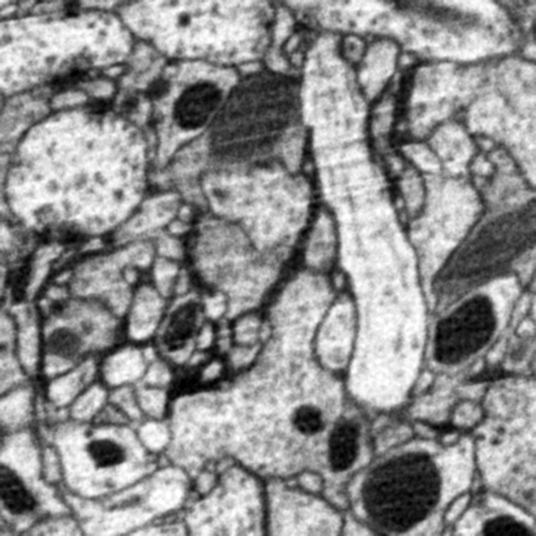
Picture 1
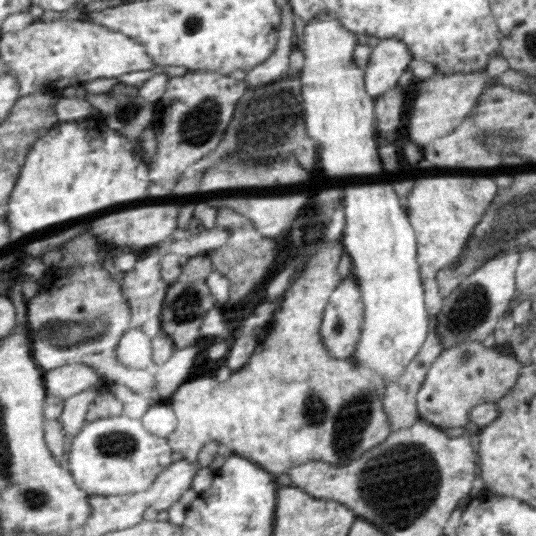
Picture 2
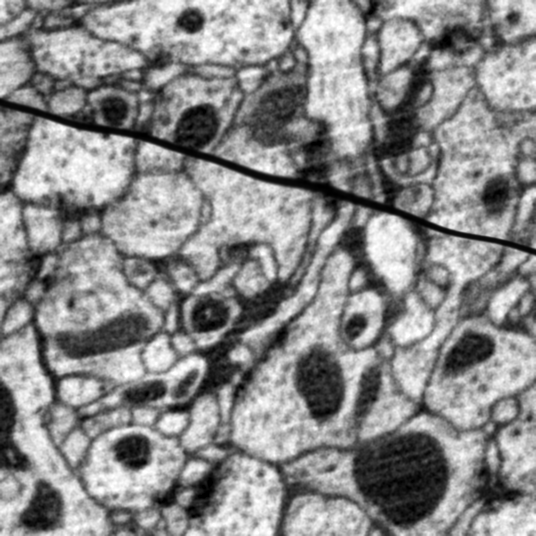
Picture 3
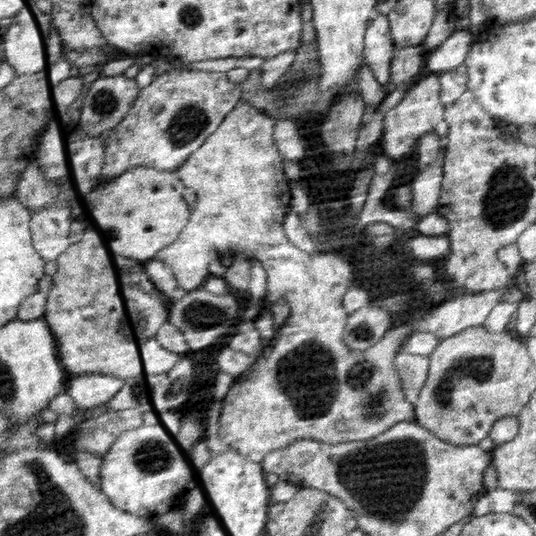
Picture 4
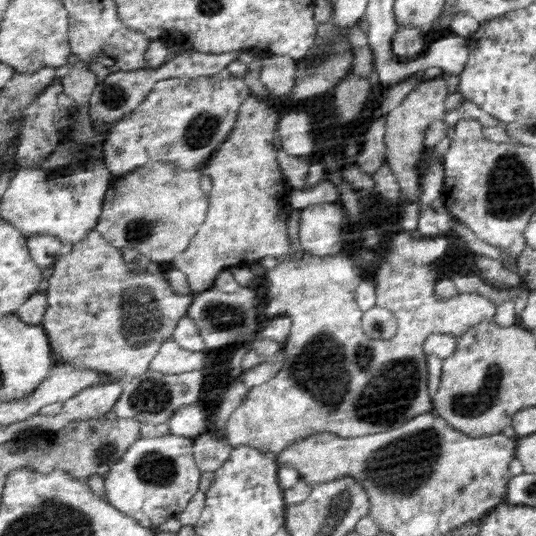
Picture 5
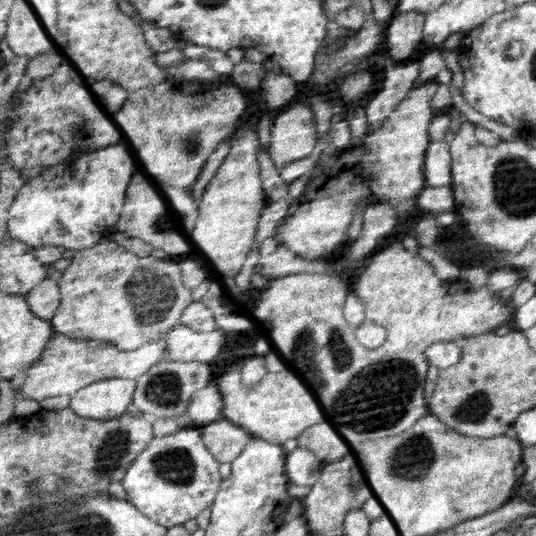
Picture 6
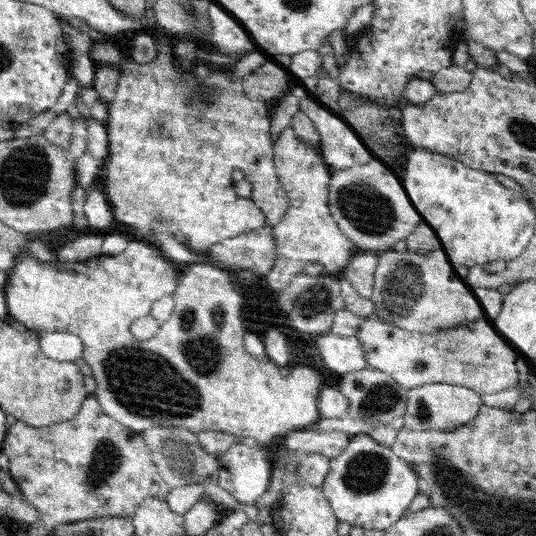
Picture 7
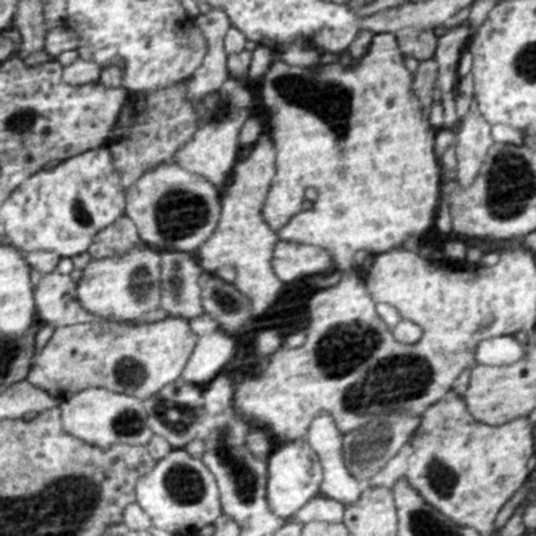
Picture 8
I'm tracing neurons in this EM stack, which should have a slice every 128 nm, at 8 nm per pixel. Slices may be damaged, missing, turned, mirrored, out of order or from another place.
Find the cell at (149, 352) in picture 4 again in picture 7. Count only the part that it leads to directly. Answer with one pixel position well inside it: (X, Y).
(343, 354)

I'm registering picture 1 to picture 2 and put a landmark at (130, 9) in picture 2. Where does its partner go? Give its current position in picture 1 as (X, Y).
(127, 0)

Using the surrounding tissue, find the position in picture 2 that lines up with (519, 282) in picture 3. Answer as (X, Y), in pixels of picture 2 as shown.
(515, 289)

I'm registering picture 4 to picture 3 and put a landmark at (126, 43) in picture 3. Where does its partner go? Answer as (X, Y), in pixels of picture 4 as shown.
(121, 38)

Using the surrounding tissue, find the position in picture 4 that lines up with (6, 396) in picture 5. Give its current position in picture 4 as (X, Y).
(9, 392)

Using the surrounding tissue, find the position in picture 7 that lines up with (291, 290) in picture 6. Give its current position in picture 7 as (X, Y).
(233, 280)

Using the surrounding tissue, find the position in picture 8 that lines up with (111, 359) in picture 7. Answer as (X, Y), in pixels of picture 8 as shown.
(429, 363)

